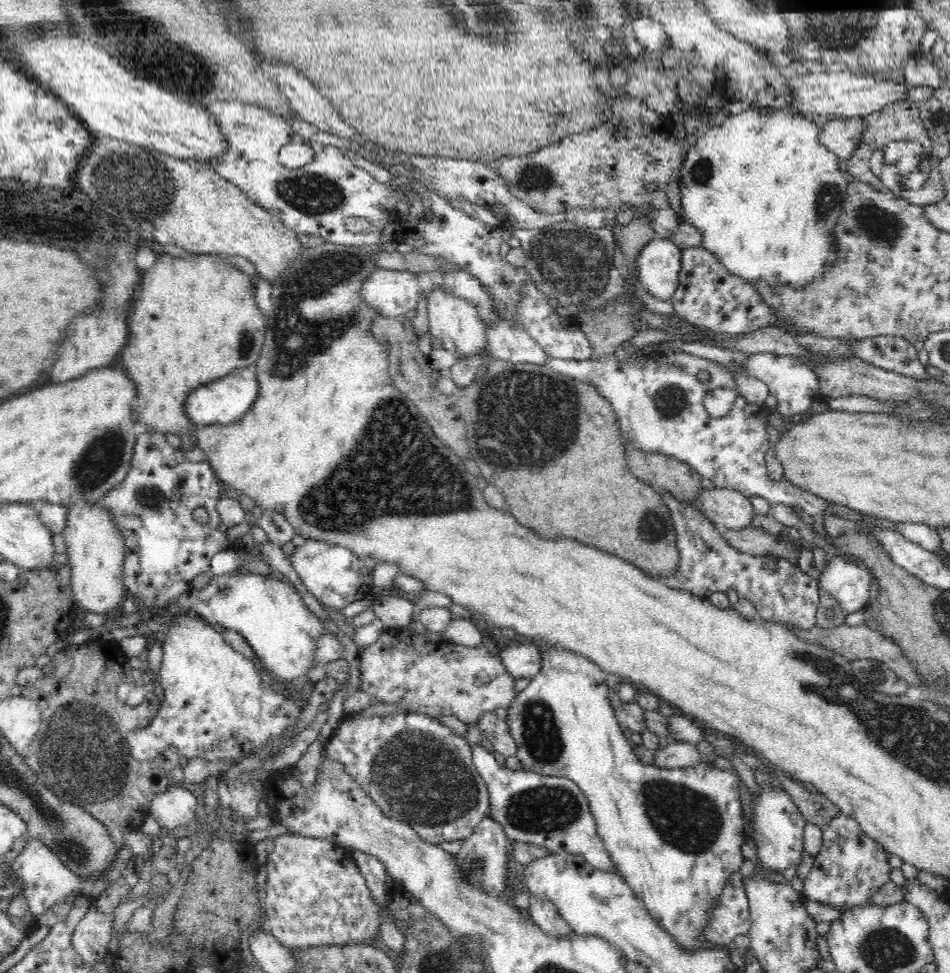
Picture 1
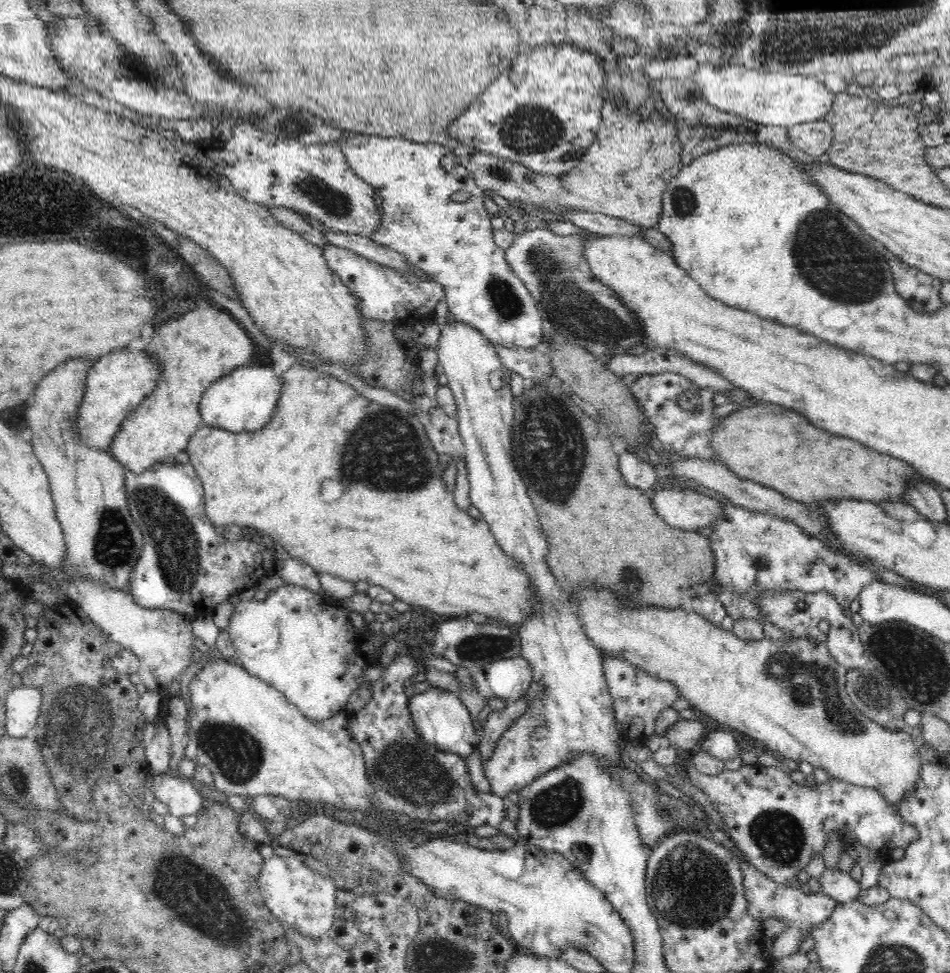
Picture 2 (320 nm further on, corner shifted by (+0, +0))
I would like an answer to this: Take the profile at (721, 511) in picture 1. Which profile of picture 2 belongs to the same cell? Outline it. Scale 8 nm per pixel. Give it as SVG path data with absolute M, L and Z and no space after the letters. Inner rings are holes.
M682 488L660 490L651 496L658 516L674 528L697 531L719 519L724 504L700 492L682 491Z

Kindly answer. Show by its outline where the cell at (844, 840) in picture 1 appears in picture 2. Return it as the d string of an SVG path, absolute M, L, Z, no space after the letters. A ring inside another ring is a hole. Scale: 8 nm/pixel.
M838 868L827 869L818 880L825 895L830 896L837 903L850 903L858 899L861 892L860 882Z

